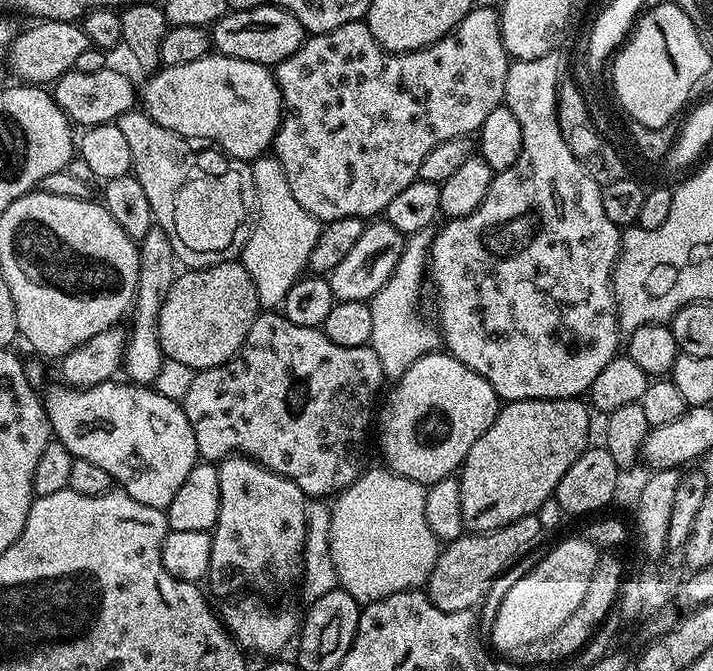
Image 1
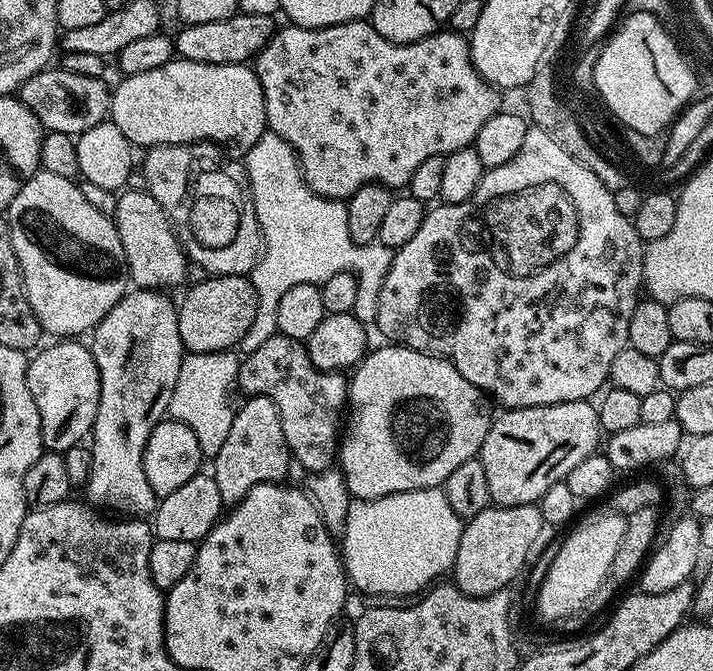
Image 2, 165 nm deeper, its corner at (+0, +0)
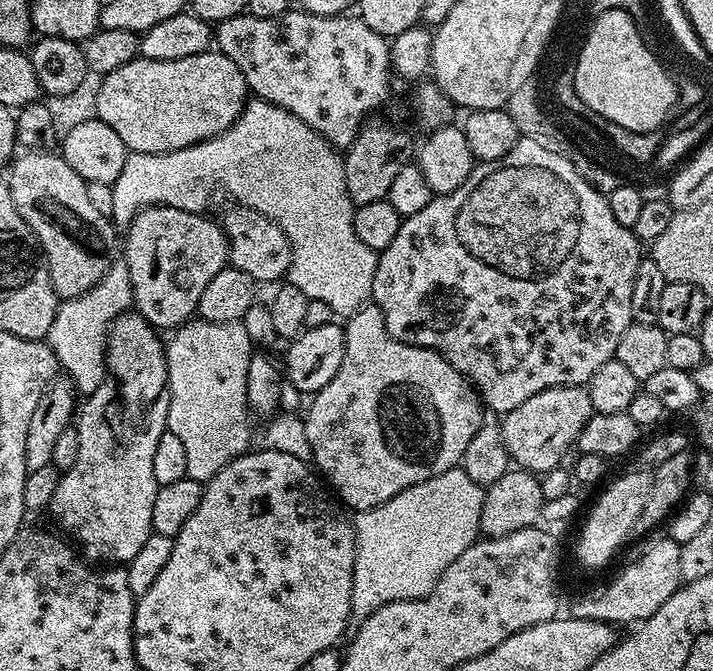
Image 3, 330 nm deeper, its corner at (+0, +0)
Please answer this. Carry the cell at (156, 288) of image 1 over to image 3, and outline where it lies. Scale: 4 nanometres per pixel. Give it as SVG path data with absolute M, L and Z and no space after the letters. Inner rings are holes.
M135 310L123 312L112 323L111 328L108 330L108 354L106 357L104 384L98 386L98 390L94 390L91 396L87 397L79 405L78 419L74 424L78 430L78 462L74 462L74 466L70 466L70 470L61 475L58 490L54 490L54 498L48 503L47 511L49 513L52 512L53 518L65 528L63 531L79 545L83 555L92 562L107 562L112 566L127 565L128 561L134 558L134 554L138 554L138 550L142 550L142 545L145 544L146 538L150 538L153 534L152 515L154 514L154 498L158 487L154 478L154 450L158 446L158 438L162 438L162 434L168 426L168 401L161 398L165 395L168 387L168 357L166 355L165 341L163 339L160 341L160 336L161 333L153 328L152 324Z

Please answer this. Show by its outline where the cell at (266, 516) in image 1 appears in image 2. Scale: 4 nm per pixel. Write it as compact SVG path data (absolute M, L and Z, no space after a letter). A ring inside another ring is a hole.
M250 396L243 401L245 404L235 409L232 414L230 434L226 434L226 442L222 442L222 450L211 461L210 474L218 482L218 494L222 494L225 506L237 504L241 498L254 487L255 484L278 484L289 479L288 464L290 453L288 443L282 434L278 410L274 402L265 396Z

